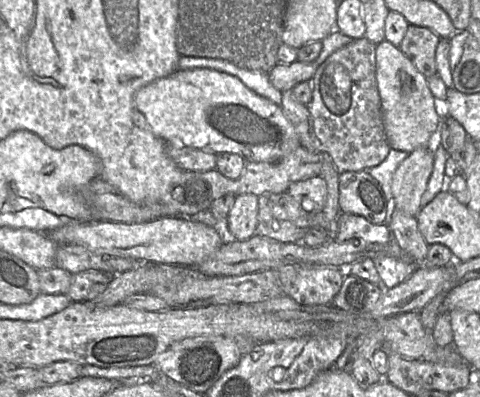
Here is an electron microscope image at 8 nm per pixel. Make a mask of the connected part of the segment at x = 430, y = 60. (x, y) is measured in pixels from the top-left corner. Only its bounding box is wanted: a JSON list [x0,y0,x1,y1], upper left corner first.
[399,24,440,78]

